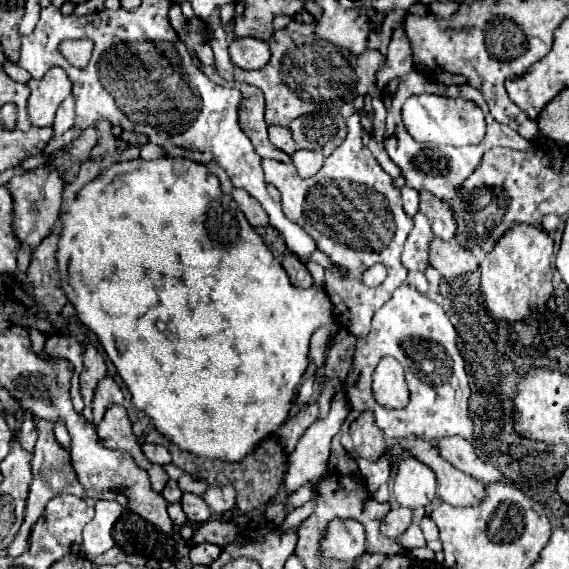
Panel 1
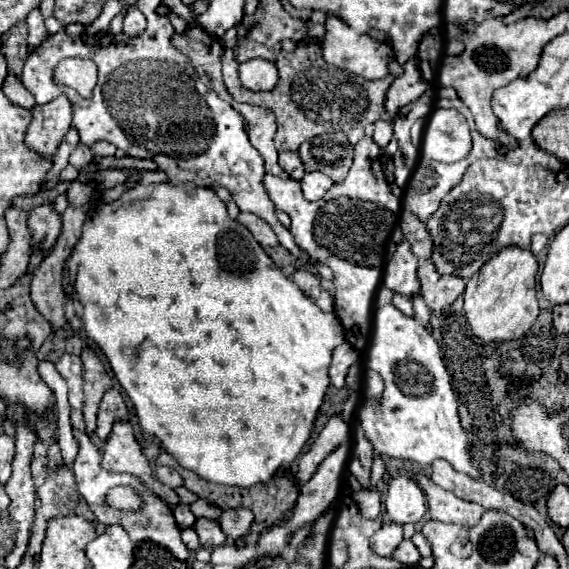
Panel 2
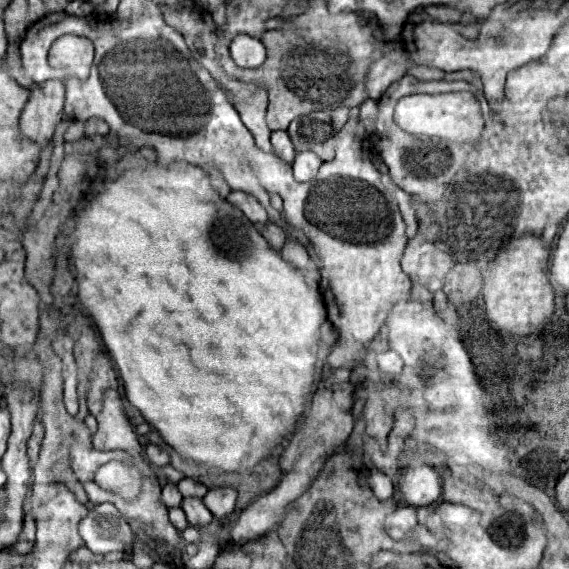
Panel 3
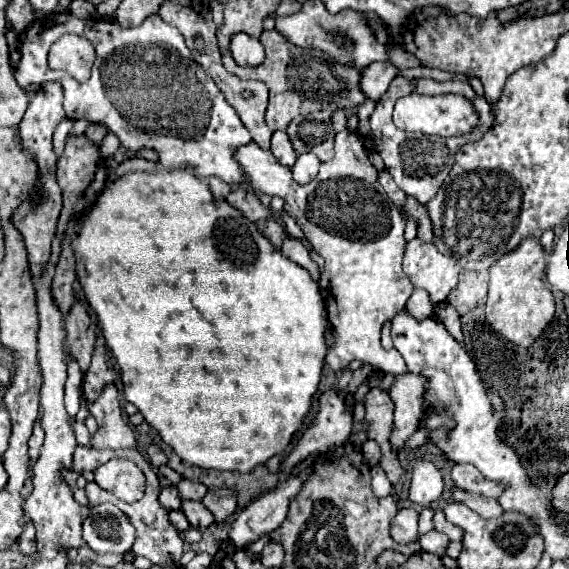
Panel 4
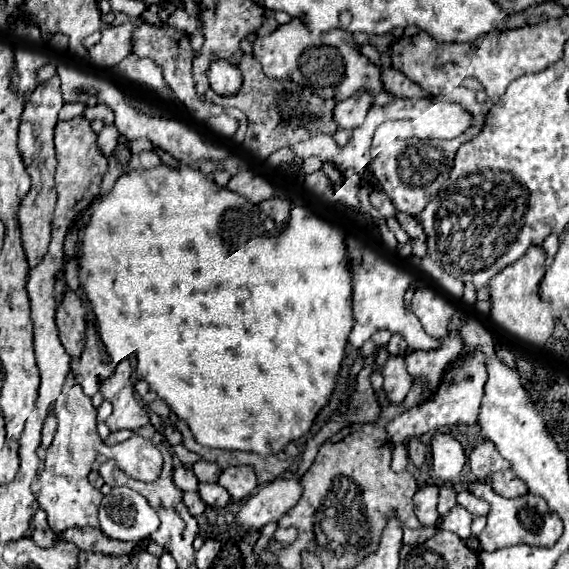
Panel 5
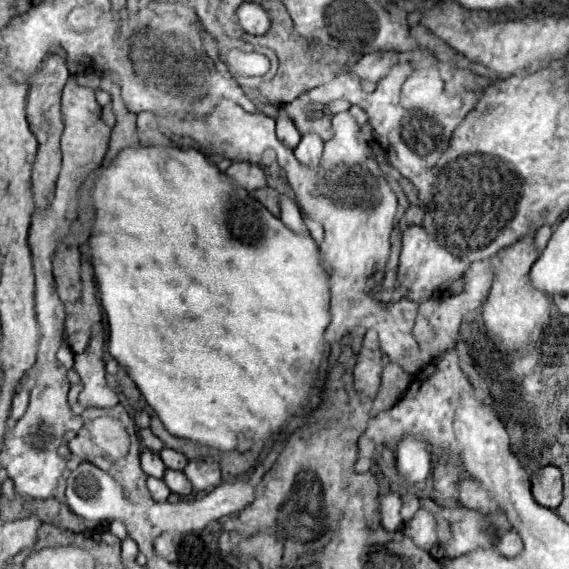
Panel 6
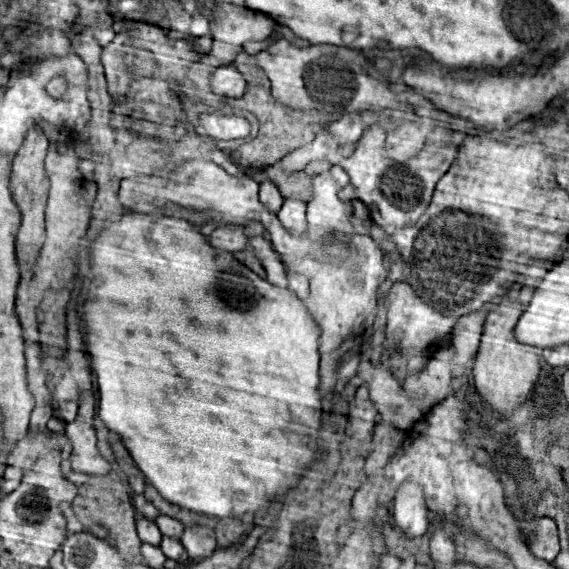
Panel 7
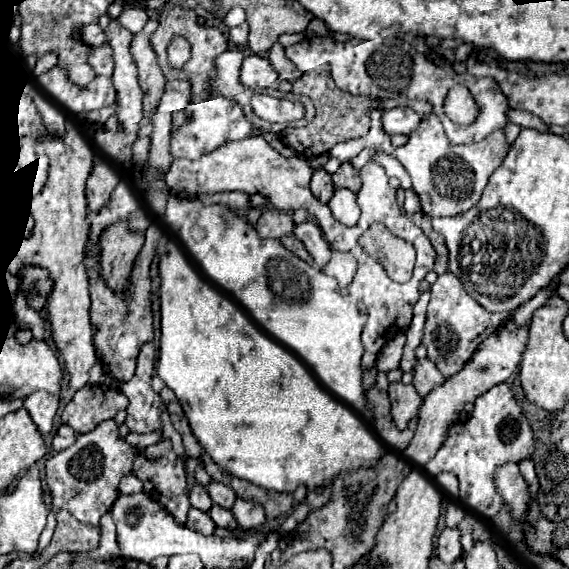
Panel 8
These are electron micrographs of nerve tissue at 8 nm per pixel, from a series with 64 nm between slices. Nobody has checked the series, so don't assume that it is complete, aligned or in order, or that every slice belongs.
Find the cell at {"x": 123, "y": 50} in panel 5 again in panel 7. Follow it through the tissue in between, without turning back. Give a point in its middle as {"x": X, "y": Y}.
{"x": 118, "y": 74}

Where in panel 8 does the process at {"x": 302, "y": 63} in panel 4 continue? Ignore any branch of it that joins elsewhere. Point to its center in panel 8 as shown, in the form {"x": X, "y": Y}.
{"x": 340, "y": 117}

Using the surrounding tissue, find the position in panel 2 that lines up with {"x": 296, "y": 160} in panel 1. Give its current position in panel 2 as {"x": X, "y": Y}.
{"x": 306, "y": 181}

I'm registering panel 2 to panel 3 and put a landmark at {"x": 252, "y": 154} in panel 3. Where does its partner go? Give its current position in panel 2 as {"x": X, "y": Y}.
{"x": 261, "y": 176}

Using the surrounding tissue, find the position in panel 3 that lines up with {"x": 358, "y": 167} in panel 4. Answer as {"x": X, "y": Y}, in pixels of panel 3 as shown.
{"x": 358, "y": 167}

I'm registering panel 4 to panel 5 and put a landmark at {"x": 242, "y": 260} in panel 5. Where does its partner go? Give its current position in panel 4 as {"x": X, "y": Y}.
{"x": 222, "y": 289}

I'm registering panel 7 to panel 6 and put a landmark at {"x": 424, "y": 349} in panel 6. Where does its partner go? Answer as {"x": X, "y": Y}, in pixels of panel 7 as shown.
{"x": 415, "y": 405}

